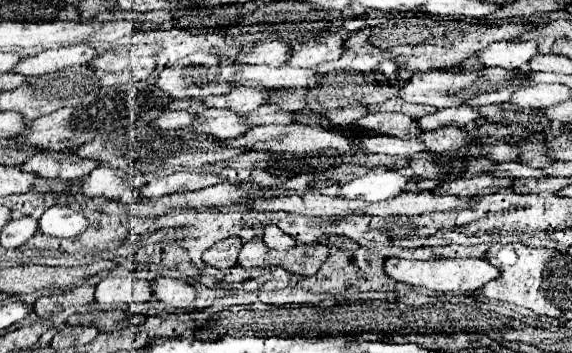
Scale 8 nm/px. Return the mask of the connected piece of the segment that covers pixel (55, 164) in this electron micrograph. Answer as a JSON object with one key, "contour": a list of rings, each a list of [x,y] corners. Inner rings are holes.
{"contour":[[[46,151],[30,157],[22,169],[24,171],[36,171],[40,177],[48,179],[82,179],[92,169],[100,167],[98,161],[88,161],[82,157],[76,157],[74,151]]]}

